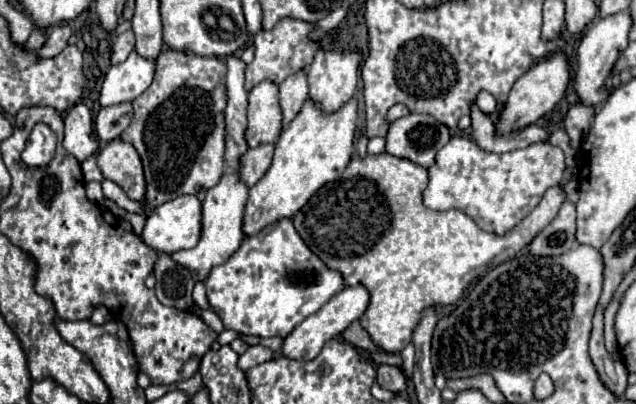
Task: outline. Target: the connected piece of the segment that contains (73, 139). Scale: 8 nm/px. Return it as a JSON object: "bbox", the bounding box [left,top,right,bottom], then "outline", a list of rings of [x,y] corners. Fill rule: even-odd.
{"bbox":[64,102,98,162],"outline":[[[84,102],[74,104],[64,118],[64,148],[74,154],[80,162],[98,150],[98,140],[94,138],[92,112]]]}

